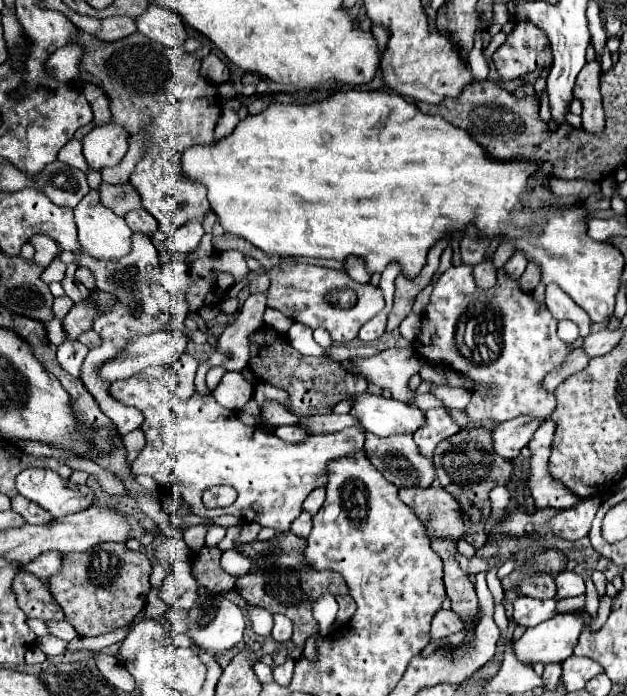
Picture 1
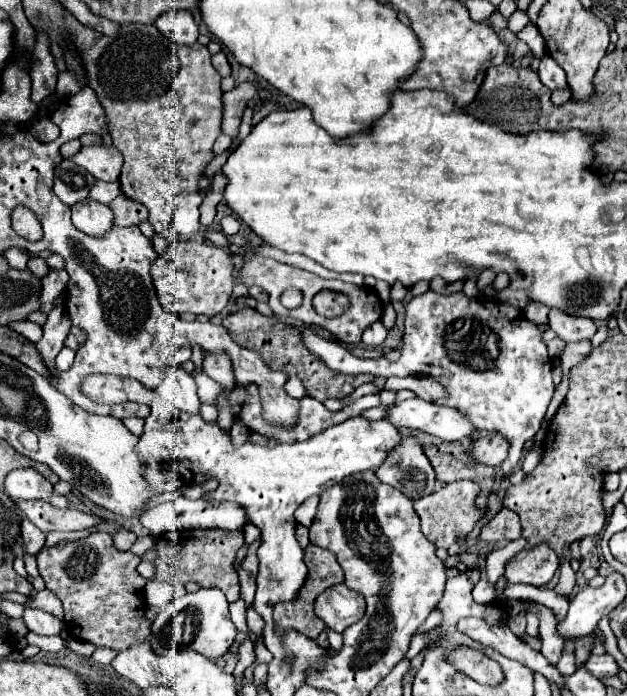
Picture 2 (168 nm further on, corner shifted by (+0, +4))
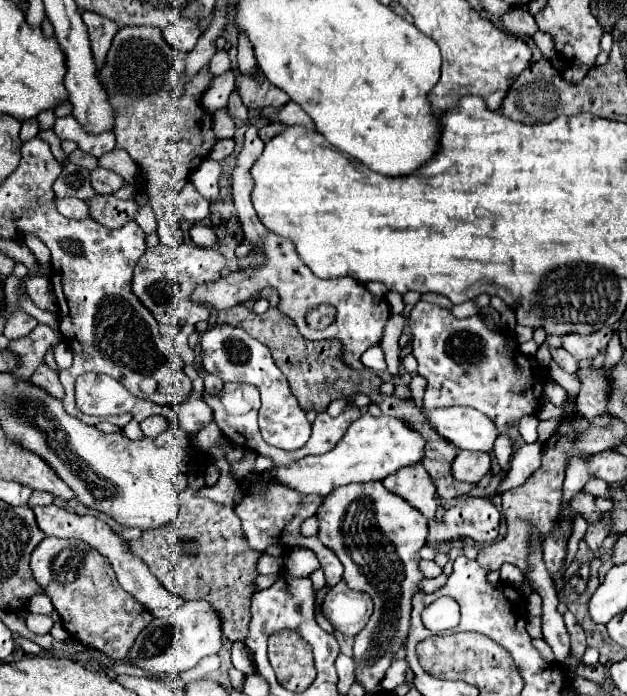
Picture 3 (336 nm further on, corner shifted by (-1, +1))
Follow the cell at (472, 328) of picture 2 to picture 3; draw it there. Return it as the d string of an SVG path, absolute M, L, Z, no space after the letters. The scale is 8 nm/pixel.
M418 301L410 311L410 331L418 375L428 381L424 407L474 407L492 419L500 435L506 433L516 443L520 439L518 423L524 415L536 415L544 399L564 399L565 403L566 391L548 381L538 361L524 355L518 345L514 347L502 331L486 327L480 315L458 319L448 309Z

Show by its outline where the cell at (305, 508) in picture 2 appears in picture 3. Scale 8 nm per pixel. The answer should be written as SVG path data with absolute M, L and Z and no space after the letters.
M294 549L290 553L290 557L286 559L286 567L296 577L310 577L310 573L316 571L320 565L318 565L318 559L316 559L316 555L312 551L308 551L308 549Z

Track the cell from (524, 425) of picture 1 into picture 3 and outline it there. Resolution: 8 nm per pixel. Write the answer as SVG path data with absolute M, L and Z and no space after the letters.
M458 451L454 463L452 463L452 475L458 481L478 483L492 465L490 453L472 453L472 451Z

